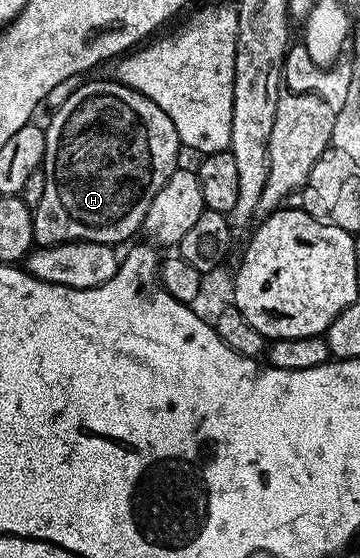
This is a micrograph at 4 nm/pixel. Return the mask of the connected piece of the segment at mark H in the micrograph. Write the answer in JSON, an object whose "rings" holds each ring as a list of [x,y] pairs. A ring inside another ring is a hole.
{"rings":[[[110,80],[110,82],[88,82],[82,81],[81,86],[72,92],[71,96],[55,111],[48,115],[49,126],[44,127],[45,132],[45,161],[43,169],[45,171],[45,183],[43,184],[43,200],[32,207],[33,211],[33,241],[38,247],[57,246],[61,242],[98,242],[116,247],[117,242],[128,243],[133,233],[140,231],[145,225],[147,208],[151,208],[151,200],[159,196],[163,184],[173,175],[173,171],[178,169],[177,153],[183,150],[179,136],[176,134],[175,124],[171,117],[167,116],[163,108],[151,101],[147,96],[141,95],[139,91],[132,90],[123,85],[122,82]]]}

